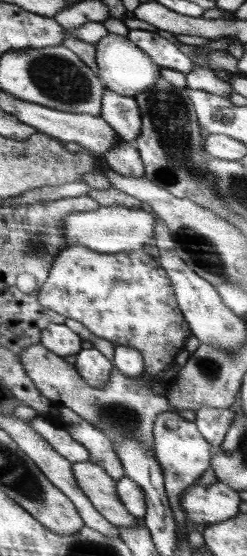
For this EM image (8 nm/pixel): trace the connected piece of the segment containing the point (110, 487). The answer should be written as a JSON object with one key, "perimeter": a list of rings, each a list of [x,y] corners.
{"perimeter":[[[87,461],[76,463],[74,469],[80,487],[113,524],[132,527],[143,520],[143,517],[135,516],[125,506],[118,492],[119,481],[111,476],[106,468],[93,461]]]}

